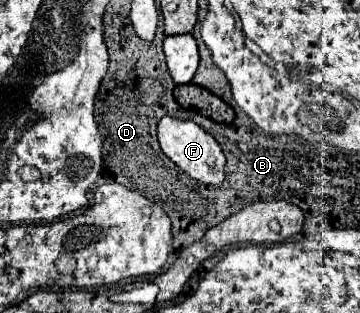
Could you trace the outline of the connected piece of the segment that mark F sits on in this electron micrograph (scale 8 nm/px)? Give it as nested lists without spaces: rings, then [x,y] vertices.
[[[163,117],[157,125],[157,139],[163,153],[191,179],[219,187],[225,181],[225,157],[219,143],[193,121]]]

